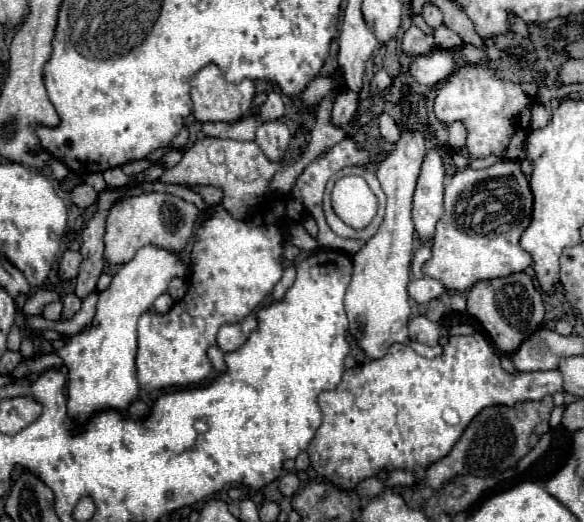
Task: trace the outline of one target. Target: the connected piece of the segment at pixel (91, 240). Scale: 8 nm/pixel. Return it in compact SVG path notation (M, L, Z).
M129 186L125 188L117 188L113 192L101 192L99 194L99 204L97 204L97 212L95 216L89 220L87 228L83 230L83 246L81 246L81 254L83 254L83 264L79 270L79 276L75 280L75 296L85 300L97 286L99 274L103 270L103 234L105 234L105 218L109 208L113 206L113 202L125 194Z

